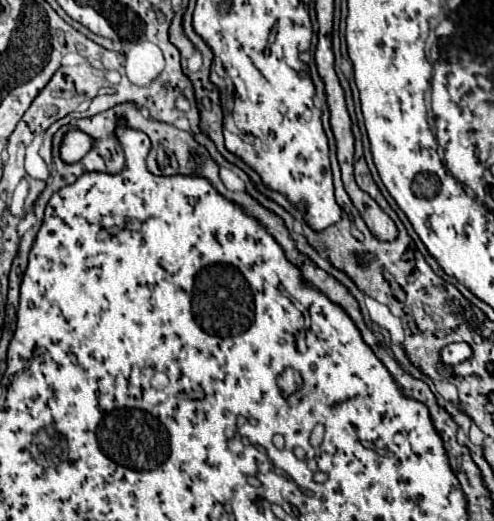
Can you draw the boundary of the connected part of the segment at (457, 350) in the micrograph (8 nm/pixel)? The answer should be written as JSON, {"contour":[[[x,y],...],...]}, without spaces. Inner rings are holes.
{"contour":[[[464,342],[452,343],[440,351],[440,359],[444,365],[458,365],[470,357],[470,347]]]}

